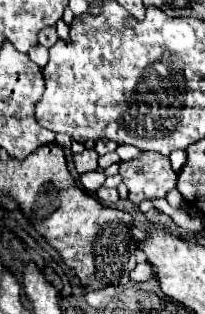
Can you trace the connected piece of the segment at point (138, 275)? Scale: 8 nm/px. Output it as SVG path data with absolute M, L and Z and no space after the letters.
M148 262L138 264L132 272L130 272L130 279L134 282L142 283L150 279L153 273L152 266Z

